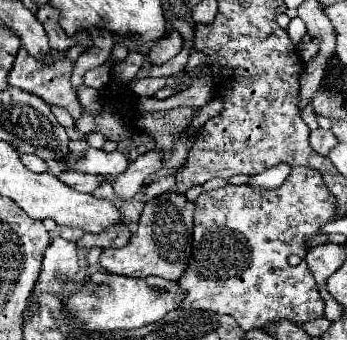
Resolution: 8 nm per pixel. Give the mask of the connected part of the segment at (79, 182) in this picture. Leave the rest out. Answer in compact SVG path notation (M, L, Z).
M63 172L63 174L59 176L59 180L65 182L65 184L69 184L71 188L75 188L75 190L79 190L79 192L85 192L85 194L87 194L87 192L93 194L93 192L101 186L101 182L103 182L101 176L79 174L79 172Z

